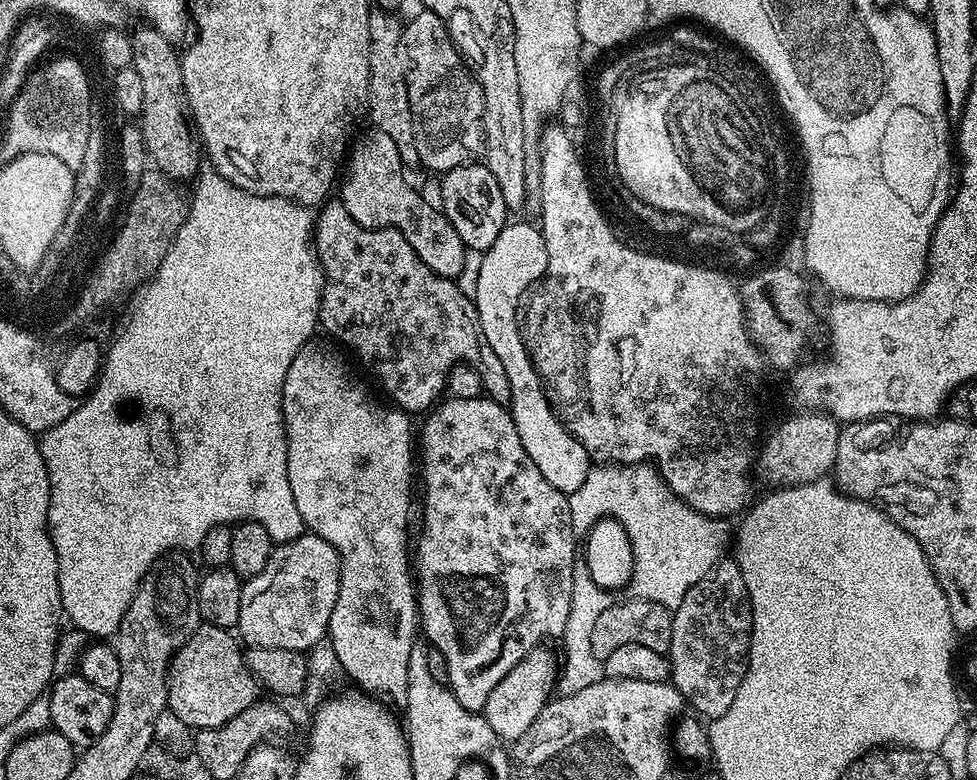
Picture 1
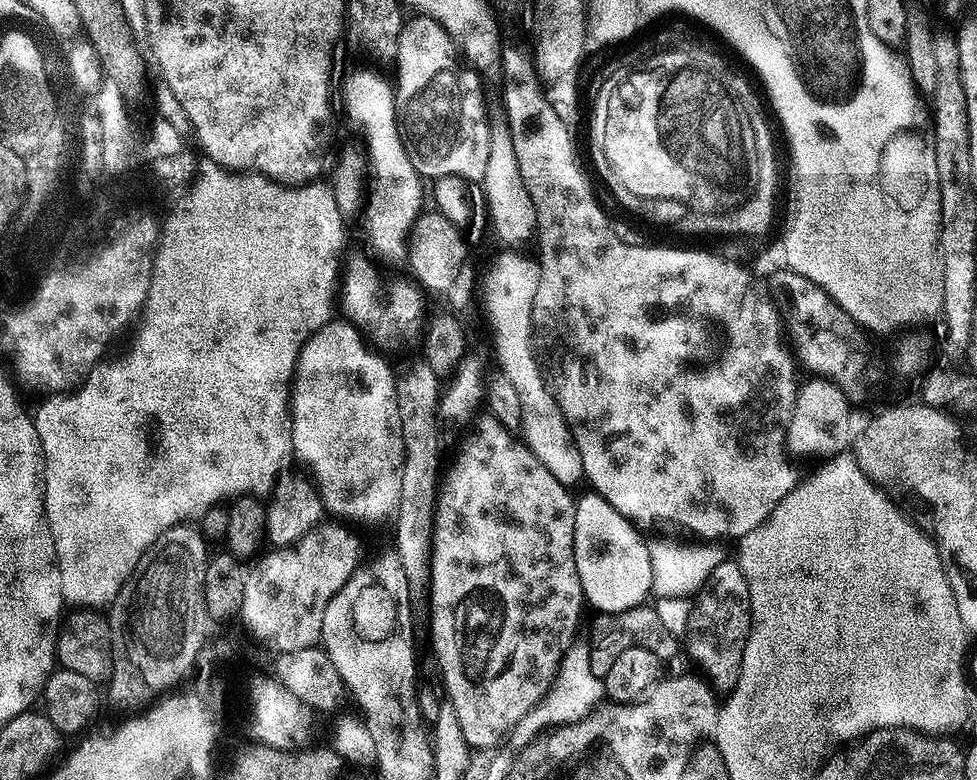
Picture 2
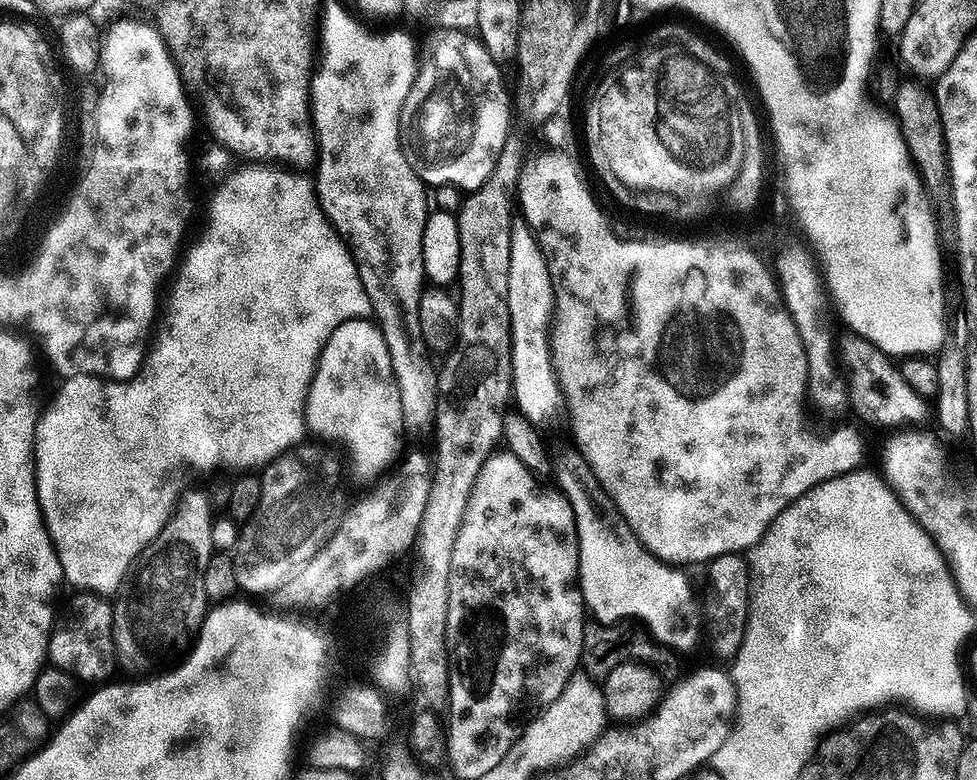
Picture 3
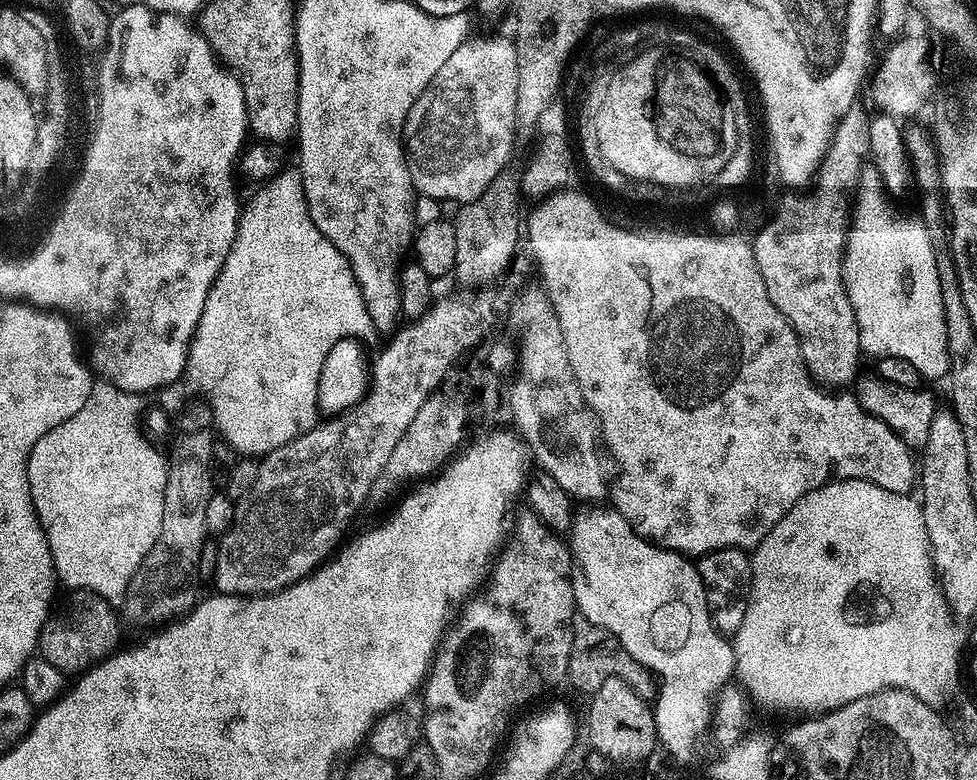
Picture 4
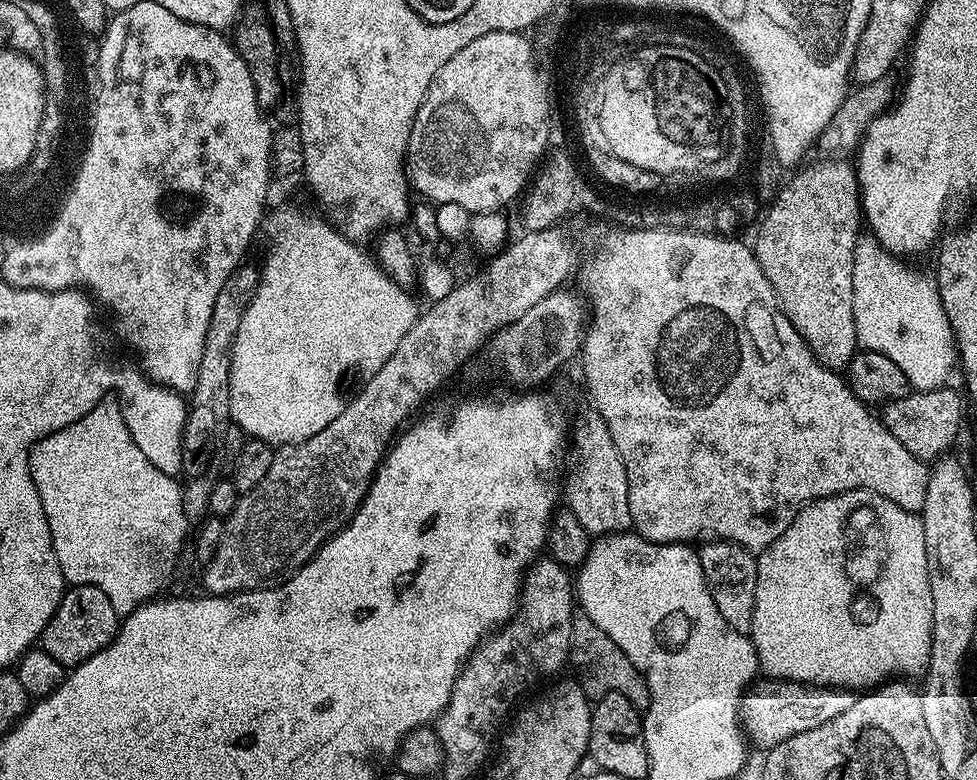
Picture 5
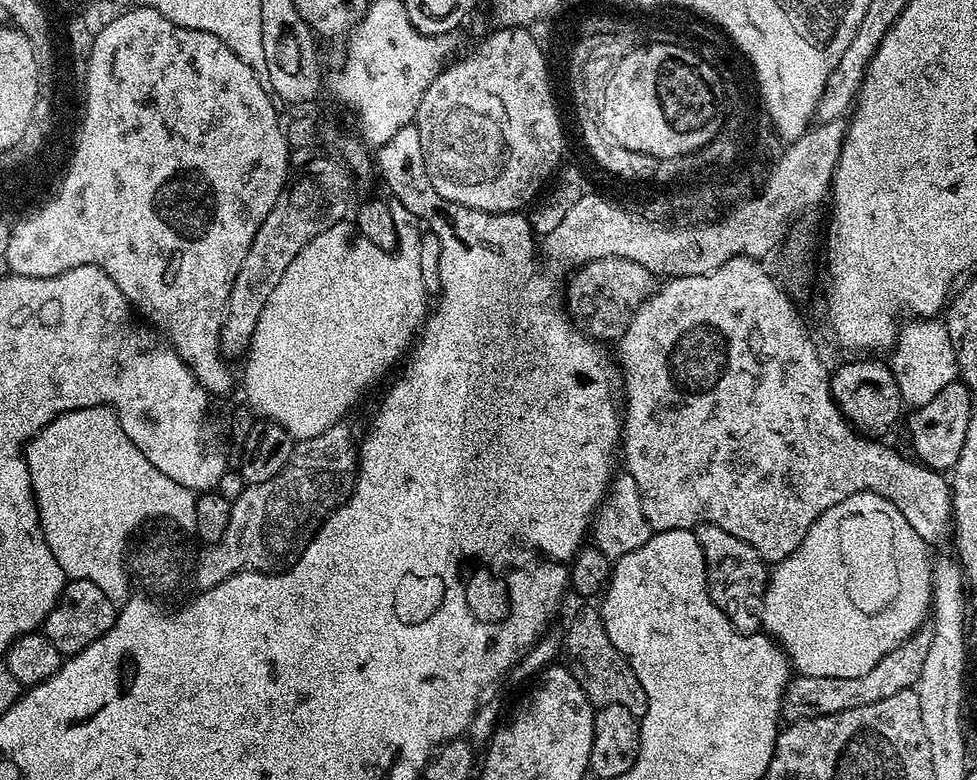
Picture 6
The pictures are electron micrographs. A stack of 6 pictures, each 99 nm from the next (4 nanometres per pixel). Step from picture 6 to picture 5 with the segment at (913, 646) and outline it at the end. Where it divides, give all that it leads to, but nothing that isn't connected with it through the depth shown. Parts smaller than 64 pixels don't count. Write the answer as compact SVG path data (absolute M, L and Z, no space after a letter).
M776 680L764 684L760 689L749 690L740 700L740 727L745 737L761 750L767 750L786 742L794 734L803 734L805 730L814 730L814 726L823 726L830 718L838 718L854 706L858 698L855 691L846 688L829 688L819 684L801 684L799 680Z

